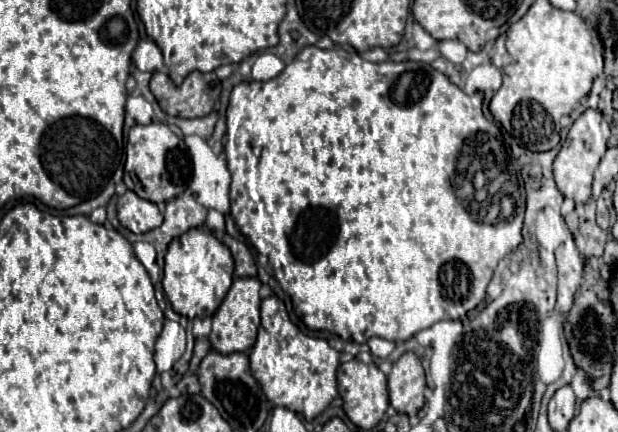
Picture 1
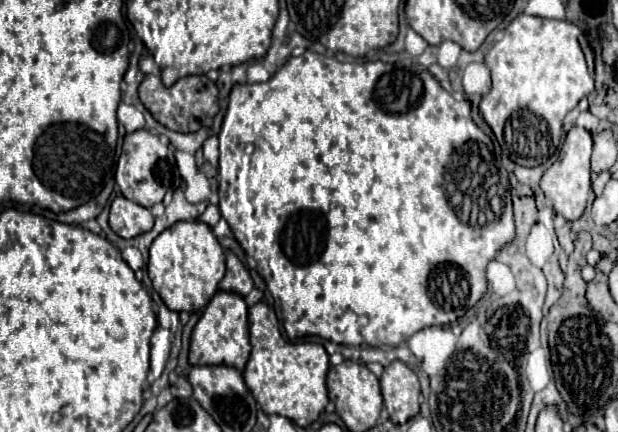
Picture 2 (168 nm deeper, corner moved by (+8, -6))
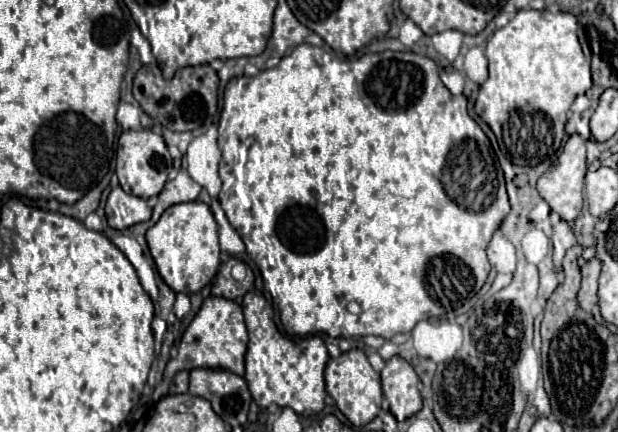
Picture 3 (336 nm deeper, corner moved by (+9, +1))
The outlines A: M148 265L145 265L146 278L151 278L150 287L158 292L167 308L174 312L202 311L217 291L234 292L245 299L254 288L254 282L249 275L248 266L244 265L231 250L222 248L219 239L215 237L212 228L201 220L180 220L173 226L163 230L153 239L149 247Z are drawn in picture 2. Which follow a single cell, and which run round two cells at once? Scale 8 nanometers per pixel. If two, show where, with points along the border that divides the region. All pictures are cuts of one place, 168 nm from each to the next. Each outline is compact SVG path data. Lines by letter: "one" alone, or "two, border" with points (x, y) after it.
A: two, border (224, 251), (225, 270), (218, 282), (218, 290)

